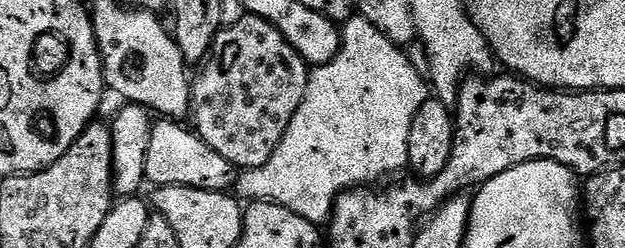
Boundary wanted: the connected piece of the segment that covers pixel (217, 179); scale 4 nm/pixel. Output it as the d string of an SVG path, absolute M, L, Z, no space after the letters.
M160 118L151 124L149 157L145 161L147 183L155 187L185 185L193 189L230 192L234 188L237 169L221 153L209 149L194 130L183 128L182 122Z

